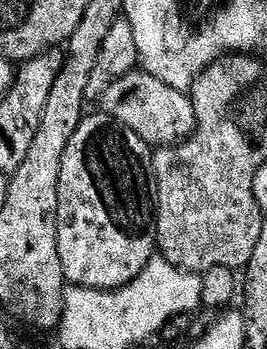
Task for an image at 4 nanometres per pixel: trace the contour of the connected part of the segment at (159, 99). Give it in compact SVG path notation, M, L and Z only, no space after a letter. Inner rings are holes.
M140 68L112 82L105 93L103 105L104 113L118 118L127 128L134 130L150 148L174 145L190 138L197 129L192 97L186 91L163 84L163 80Z

